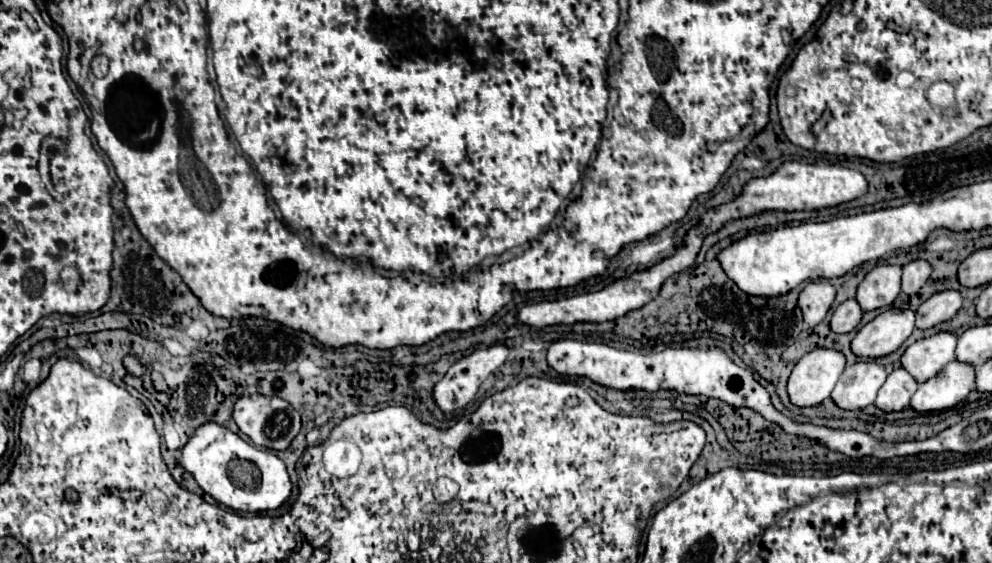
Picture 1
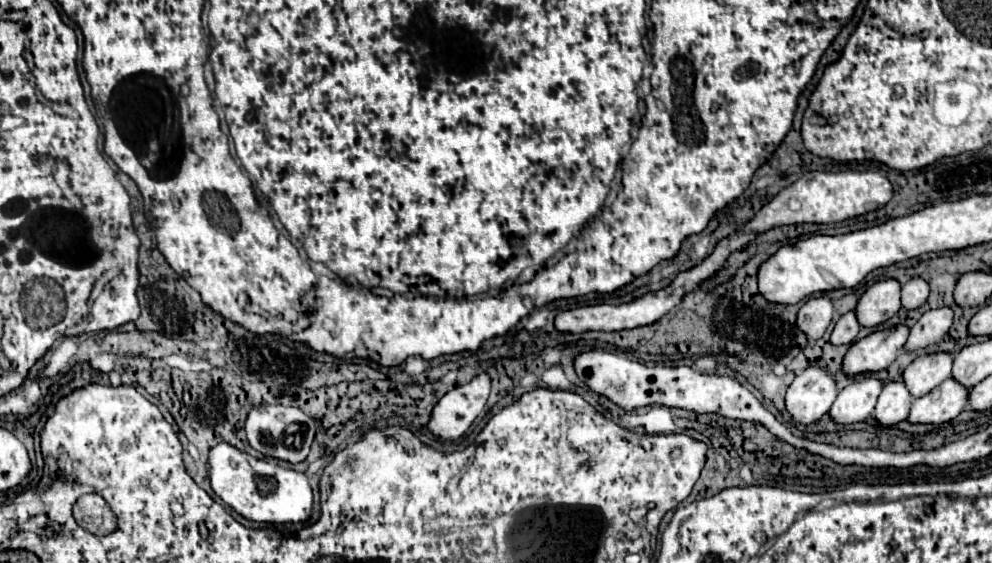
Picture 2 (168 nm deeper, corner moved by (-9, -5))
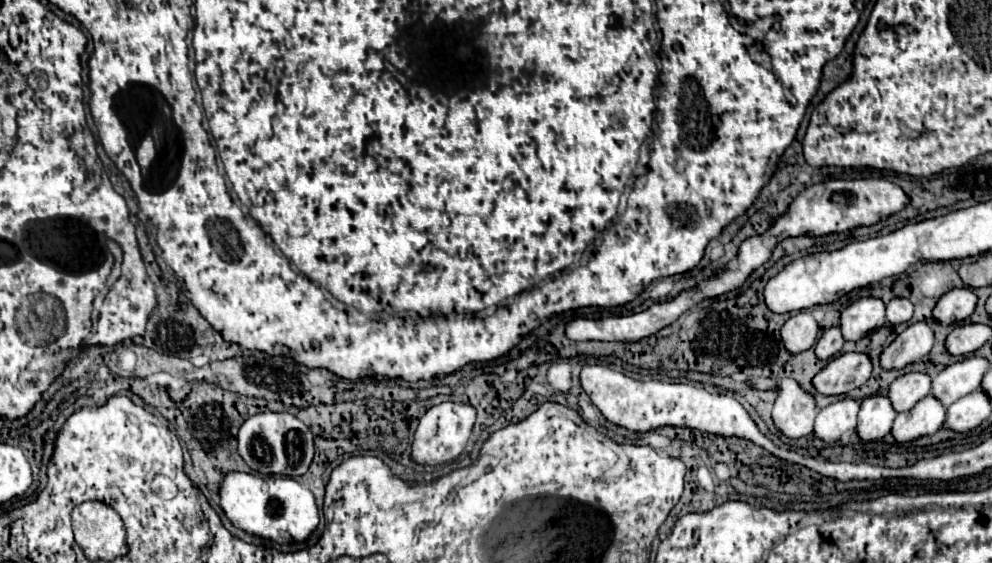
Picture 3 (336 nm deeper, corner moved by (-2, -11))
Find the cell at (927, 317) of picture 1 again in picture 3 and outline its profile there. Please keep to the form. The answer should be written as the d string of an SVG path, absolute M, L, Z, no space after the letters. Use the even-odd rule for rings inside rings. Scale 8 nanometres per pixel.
M926 322L910 324L902 334L896 336L896 340L888 348L884 348L880 356L880 366L884 370L904 368L926 356L932 350L932 346L934 330Z

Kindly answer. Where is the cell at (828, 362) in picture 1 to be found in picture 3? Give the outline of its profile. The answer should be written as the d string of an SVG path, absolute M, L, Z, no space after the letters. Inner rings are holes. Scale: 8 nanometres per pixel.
M784 378L772 410L776 428L788 438L808 436L814 430L816 414L818 406L814 394L806 392L796 380Z

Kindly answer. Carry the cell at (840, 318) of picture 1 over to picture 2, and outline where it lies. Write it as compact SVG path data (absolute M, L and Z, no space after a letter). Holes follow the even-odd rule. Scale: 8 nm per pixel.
M847 312L847 314L843 314L843 316L837 320L837 324L835 324L833 332L831 332L829 342L831 342L833 346L851 344L851 342L855 340L857 332L859 332L859 324L857 324L857 318L855 318L855 312Z

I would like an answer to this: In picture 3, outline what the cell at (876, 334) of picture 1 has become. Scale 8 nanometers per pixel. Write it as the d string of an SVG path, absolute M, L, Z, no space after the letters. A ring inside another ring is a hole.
M846 352L842 356L836 356L834 360L830 360L830 364L826 368L822 368L816 376L814 376L814 386L820 394L848 394L854 388L860 388L862 384L866 384L866 380L872 374L872 360L870 354L866 352Z

